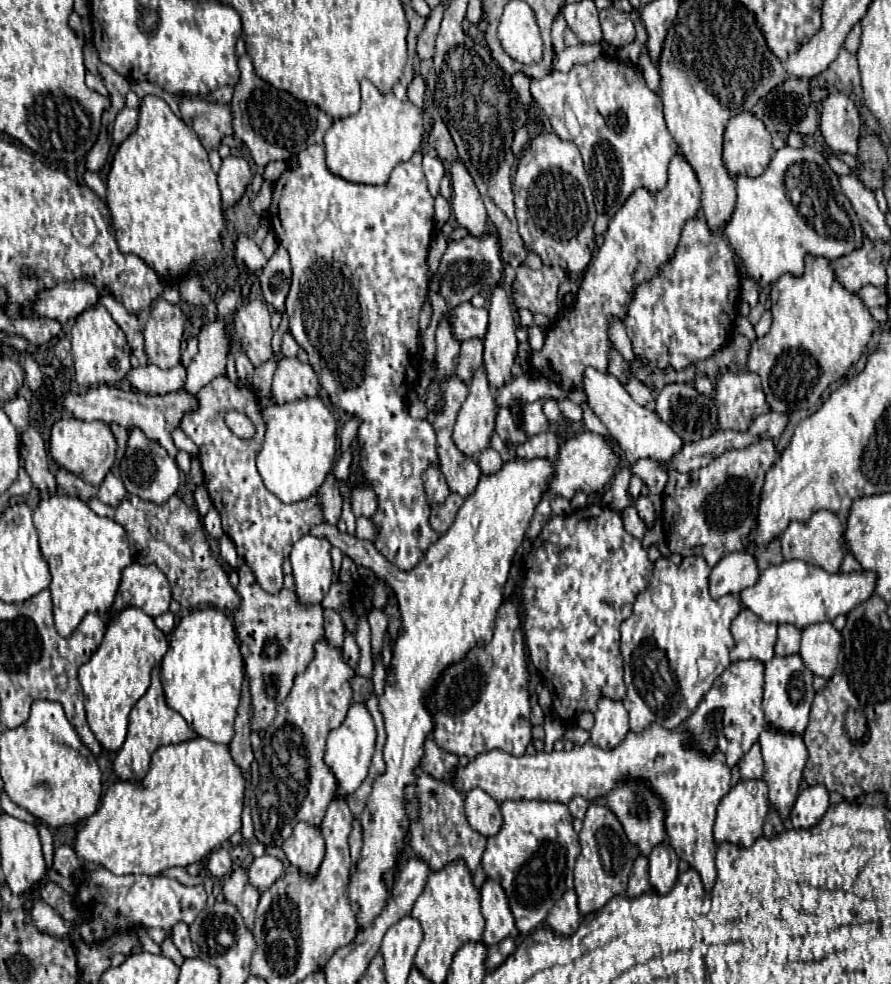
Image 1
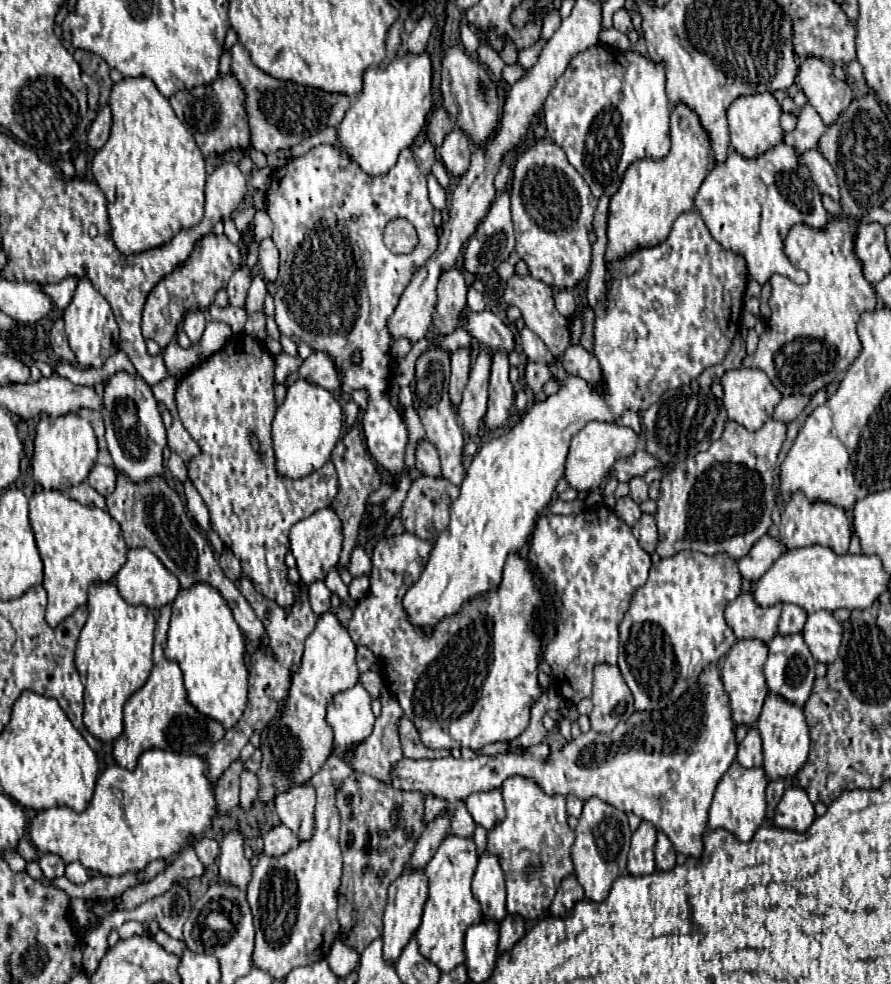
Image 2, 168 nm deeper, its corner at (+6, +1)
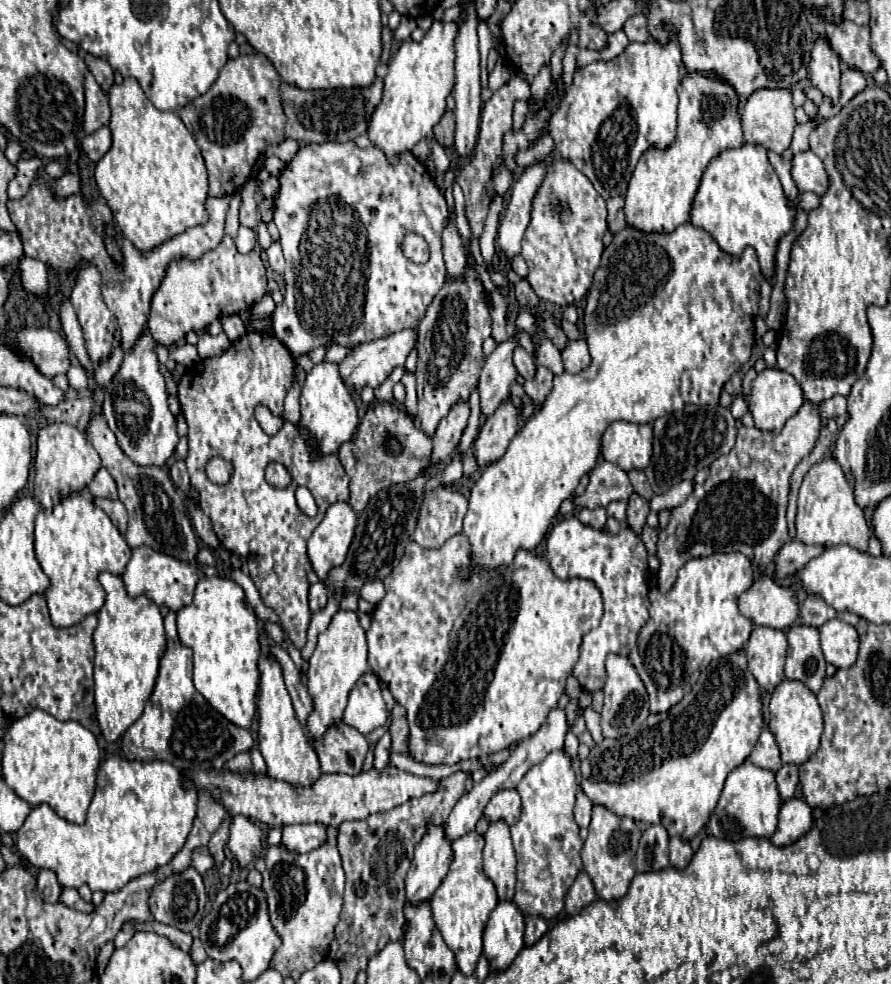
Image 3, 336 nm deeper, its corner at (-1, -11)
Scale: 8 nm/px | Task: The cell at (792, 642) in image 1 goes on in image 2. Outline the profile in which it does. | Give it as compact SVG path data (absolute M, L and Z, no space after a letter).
M783 605L781 621L779 621L779 635L789 635L789 633L799 633L807 621L805 609L799 605Z

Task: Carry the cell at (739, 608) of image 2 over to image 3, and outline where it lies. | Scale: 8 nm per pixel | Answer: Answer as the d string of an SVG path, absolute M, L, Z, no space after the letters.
M762 575L740 595L738 609L754 627L786 629L798 621L798 595L794 587L780 587L772 575Z

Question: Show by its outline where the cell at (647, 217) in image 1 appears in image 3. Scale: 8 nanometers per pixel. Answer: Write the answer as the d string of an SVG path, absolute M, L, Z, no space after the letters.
M698 73L684 75L676 141L664 151L650 149L640 157L626 193L624 215L628 227L644 233L672 233L678 225L690 219L694 195L710 161L722 151L744 143L738 111L740 105L736 93L726 81L708 79Z

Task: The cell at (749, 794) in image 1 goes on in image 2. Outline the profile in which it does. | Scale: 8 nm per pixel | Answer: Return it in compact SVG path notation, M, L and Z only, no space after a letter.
M737 761L727 769L727 773L721 777L711 809L709 809L709 829L727 829L741 841L751 841L755 831L765 823L767 813L767 801L765 801L765 787L767 787L767 775L763 767L745 769Z

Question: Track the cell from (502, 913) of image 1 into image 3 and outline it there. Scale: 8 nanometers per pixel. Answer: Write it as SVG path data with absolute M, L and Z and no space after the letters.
M504 821L492 823L484 835L484 875L494 883L500 901L512 901L516 883L516 853Z

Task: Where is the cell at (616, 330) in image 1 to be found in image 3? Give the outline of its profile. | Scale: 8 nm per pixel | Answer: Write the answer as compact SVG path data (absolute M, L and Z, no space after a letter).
M624 197L608 199L608 229L610 229L610 233L618 233L626 227L622 207L624 207Z

